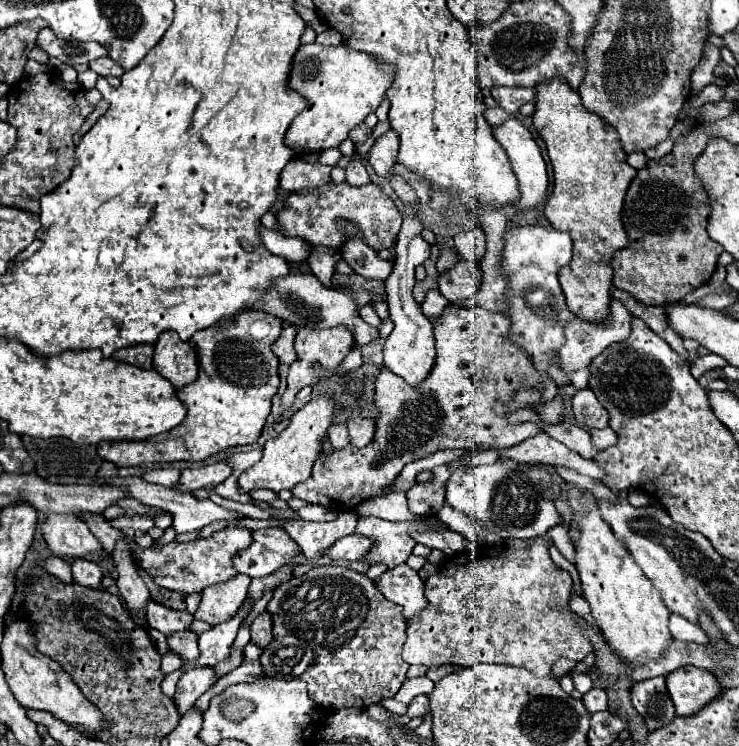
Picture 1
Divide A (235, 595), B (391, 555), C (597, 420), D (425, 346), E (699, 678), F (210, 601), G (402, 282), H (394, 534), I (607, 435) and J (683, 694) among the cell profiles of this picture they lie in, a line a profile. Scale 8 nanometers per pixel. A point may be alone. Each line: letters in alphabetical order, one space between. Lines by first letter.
A F
B H
C
D G
E J
I

